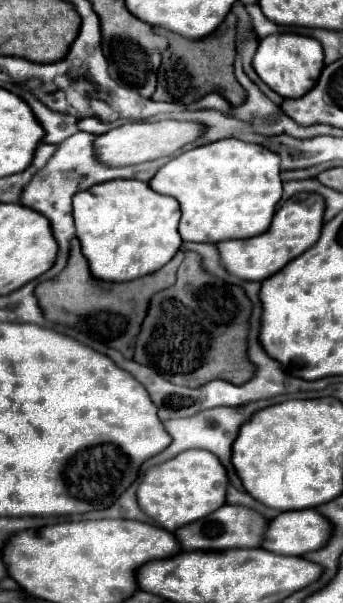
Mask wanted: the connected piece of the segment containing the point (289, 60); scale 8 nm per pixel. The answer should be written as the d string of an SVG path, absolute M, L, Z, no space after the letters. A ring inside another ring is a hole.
M279 32L279 34L261 38L255 58L253 58L253 68L257 76L273 92L281 94L283 98L301 98L303 94L307 94L317 84L317 78L323 66L325 66L323 48L319 46L319 42L315 42L315 38L301 36L295 32Z

